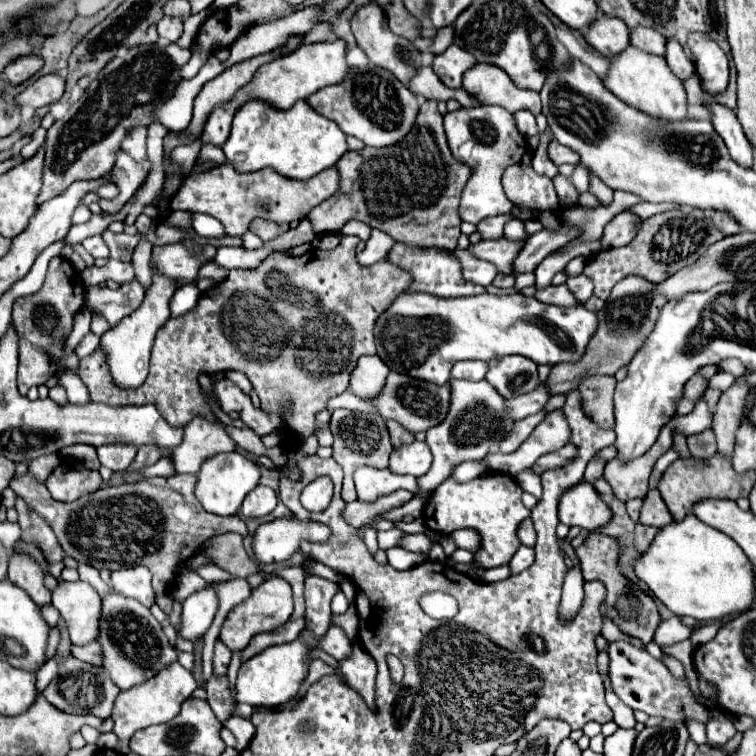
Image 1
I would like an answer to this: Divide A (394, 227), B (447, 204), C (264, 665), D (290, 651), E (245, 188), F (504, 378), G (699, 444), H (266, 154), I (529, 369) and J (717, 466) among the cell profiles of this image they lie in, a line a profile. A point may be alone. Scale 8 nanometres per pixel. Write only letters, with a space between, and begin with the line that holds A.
A B
C D
E
F I
G
H
J

